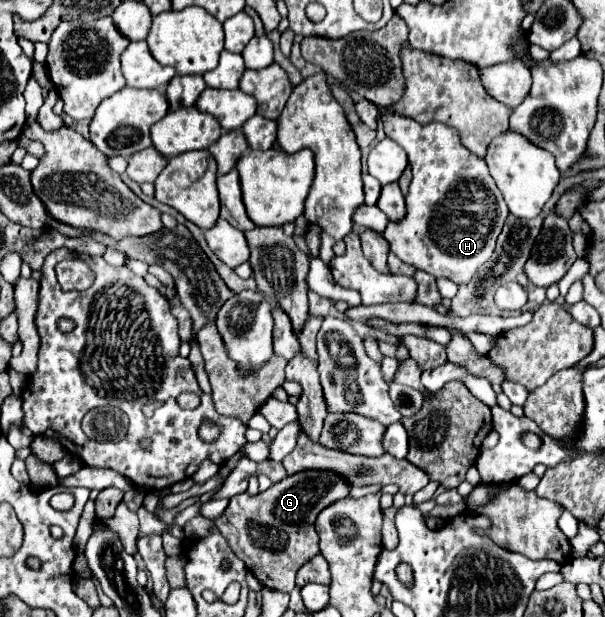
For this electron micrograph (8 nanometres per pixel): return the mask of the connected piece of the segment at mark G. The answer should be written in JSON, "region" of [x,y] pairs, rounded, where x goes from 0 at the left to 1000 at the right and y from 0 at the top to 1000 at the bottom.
{"region":[[[493,765],[489,771],[456,781],[423,804],[393,801],[380,807],[374,830],[354,846],[337,836],[321,836],[304,853],[304,865],[307,872],[337,872],[344,869],[344,856],[357,849],[364,862],[370,862],[380,888],[410,914],[410,924],[433,950],[479,963],[489,950],[489,927],[529,895],[526,862],[519,856],[522,836],[549,814],[572,807],[575,797],[579,788],[569,784],[562,771],[552,771],[552,765]]]}

